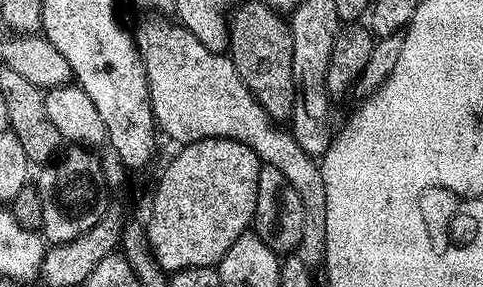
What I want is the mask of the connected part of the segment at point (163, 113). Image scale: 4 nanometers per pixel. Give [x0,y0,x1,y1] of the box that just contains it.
[136,17,326,268]

